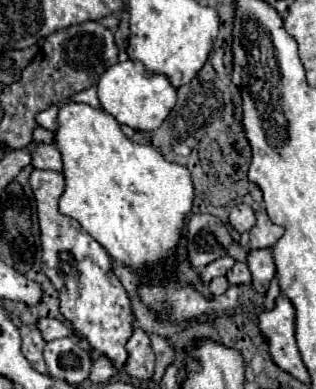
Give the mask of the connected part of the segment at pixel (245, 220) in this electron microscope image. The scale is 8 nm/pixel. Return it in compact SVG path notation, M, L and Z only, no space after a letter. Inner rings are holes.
M239 204L231 210L229 214L229 224L237 230L237 232L247 232L253 224L255 224L255 216L253 210L247 204Z

